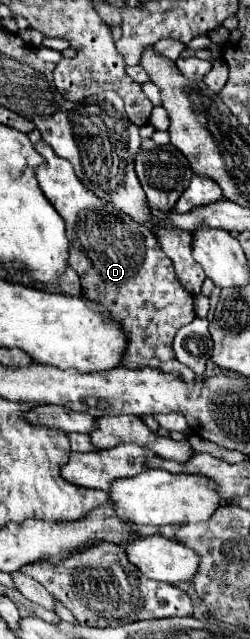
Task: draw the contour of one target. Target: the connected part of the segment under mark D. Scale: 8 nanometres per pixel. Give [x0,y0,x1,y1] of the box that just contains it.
[34,140,196,382]

